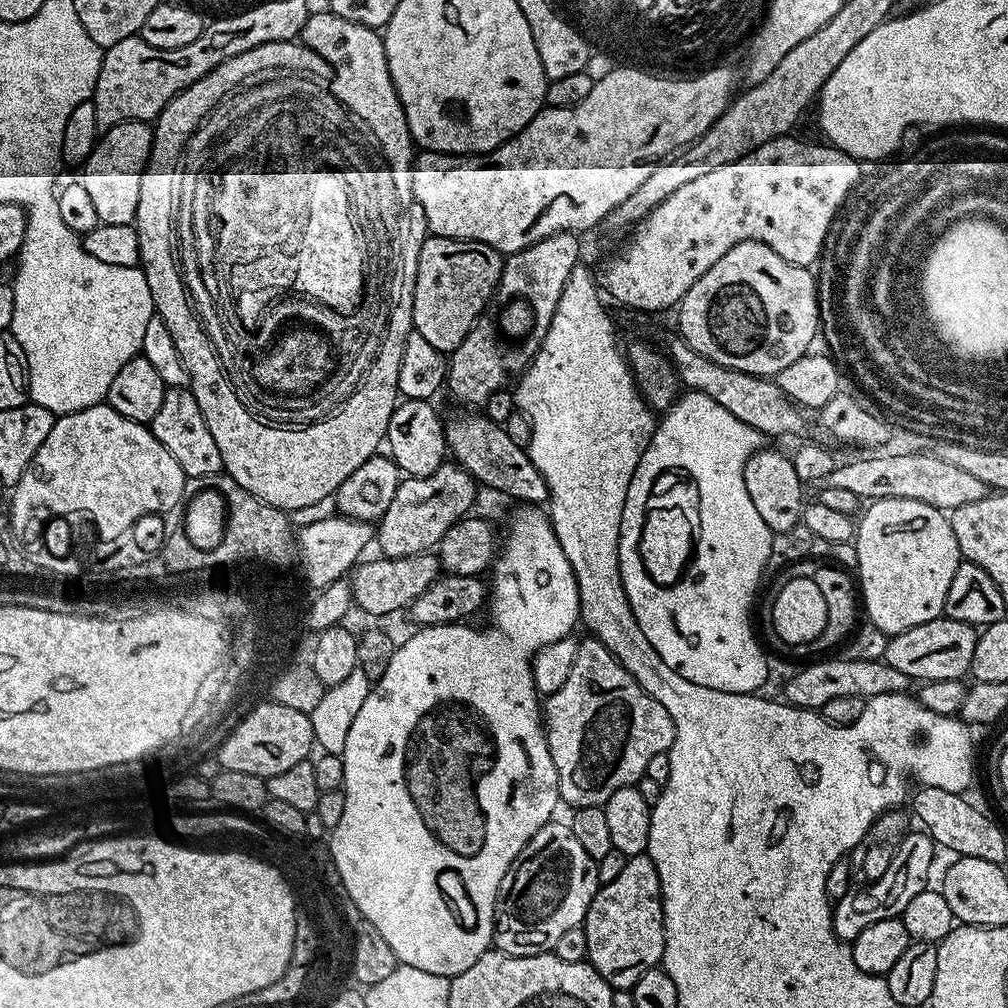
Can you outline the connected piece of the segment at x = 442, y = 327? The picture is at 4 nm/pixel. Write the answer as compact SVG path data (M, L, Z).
M445 236L425 237L415 278L413 329L439 352L455 352L491 300L500 282L503 261L500 252L484 243L450 240Z

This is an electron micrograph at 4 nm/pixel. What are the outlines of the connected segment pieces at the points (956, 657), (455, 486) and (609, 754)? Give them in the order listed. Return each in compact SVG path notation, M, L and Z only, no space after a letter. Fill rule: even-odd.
M943 615L938 620L922 622L922 626L895 633L888 641L883 661L894 666L894 670L902 670L912 682L964 680L972 671L977 635L977 629L971 624L954 622Z
M445 462L429 476L401 479L394 499L390 506L386 506L386 514L380 516L374 532L375 543L380 543L379 551L390 559L431 553L439 545L446 530L450 530L454 522L464 519L473 511L472 503L476 500L476 491L478 485L472 475L455 462Z
M587 639L579 641L574 666L570 666L566 682L562 682L562 686L558 686L542 704L550 758L554 758L554 770L558 770L560 799L565 805L572 804L573 809L602 806L614 790L633 787L647 773L650 758L667 752L676 737L676 727L670 714L666 714L666 706L650 698L600 640Z

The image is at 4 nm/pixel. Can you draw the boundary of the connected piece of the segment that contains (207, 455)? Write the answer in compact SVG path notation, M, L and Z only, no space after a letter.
M165 387L162 406L158 406L158 414L154 414L150 427L154 438L170 450L170 458L182 466L187 479L214 476L223 469L222 454L218 454L218 445L210 435L206 418L202 418L202 410L198 410L198 398L194 398L191 388Z

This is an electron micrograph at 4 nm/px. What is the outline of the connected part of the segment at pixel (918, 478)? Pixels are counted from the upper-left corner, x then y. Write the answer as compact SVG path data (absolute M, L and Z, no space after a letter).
M885 452L879 455L837 465L834 471L816 481L815 489L849 490L861 500L869 501L882 498L914 498L915 501L934 505L943 512L951 512L958 506L980 501L988 494L988 487L978 478L938 457L928 454L890 456Z

